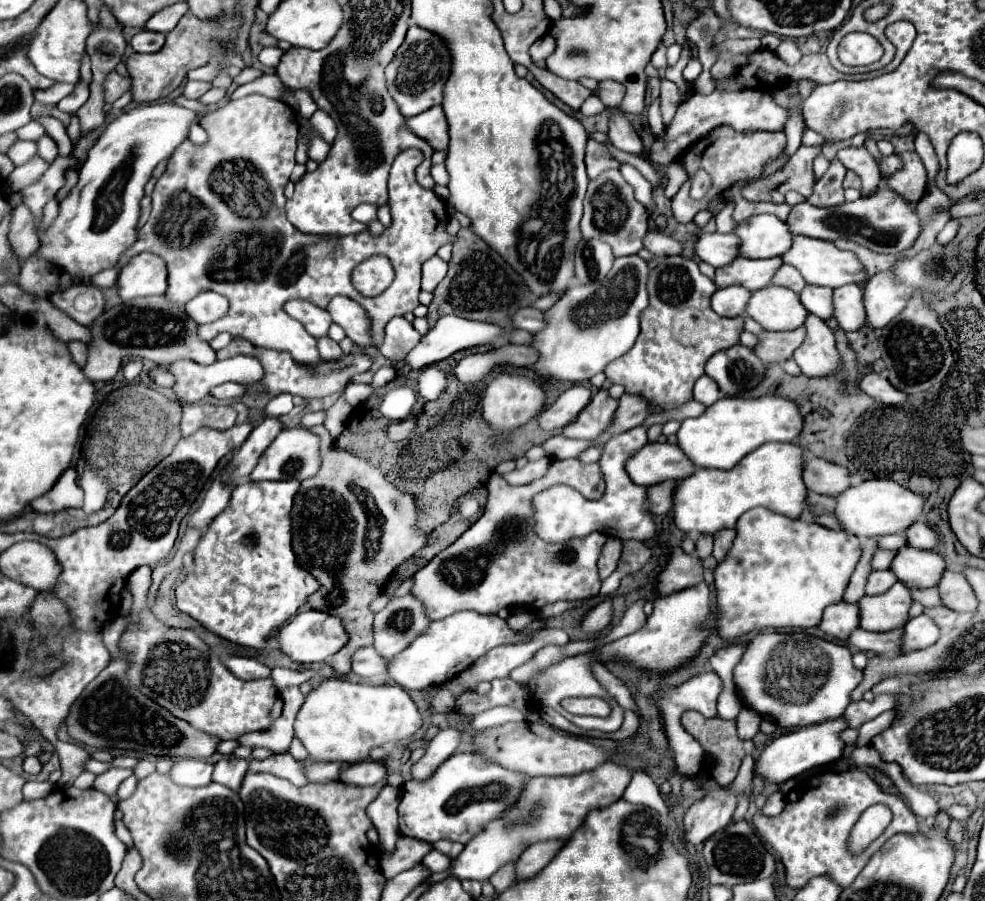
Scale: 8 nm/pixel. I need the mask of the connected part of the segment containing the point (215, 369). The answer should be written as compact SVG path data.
M238 355L231 359L216 361L209 366L200 365L190 360L180 360L170 365L169 373L175 377L173 391L175 391L177 399L181 403L197 403L197 401L205 399L215 385L227 383L227 381L235 381L235 383L241 383L241 385L255 385L255 383L259 383L259 379L263 379L265 369L259 363L259 359Z

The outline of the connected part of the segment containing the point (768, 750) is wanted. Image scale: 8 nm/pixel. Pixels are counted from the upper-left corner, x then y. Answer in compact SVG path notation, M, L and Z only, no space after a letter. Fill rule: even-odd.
M839 717L839 719L823 721L819 725L809 725L809 727L803 727L803 729L783 733L763 749L761 757L755 763L755 771L761 773L769 783L777 785L777 783L783 783L787 779L793 779L797 775L801 775L803 771L809 771L809 769L823 767L823 765L829 765L833 761L839 761L841 755L843 755L843 749L845 749L841 733L847 727L849 727L847 721L843 717Z

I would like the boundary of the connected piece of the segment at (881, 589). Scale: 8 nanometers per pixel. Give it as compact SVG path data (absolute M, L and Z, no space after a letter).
M887 569L887 571L873 571L869 575L869 583L867 583L867 595L881 595L887 591L887 587L893 587L897 583L897 575Z

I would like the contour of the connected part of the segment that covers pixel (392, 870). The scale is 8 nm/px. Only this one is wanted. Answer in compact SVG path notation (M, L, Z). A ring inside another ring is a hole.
M401 837L395 845L395 849L381 857L381 869L383 869L383 875L387 879L399 875L401 871L407 871L415 865L419 865L423 861L423 857L431 851L431 845L423 843L423 841L417 841L417 839L407 839L407 837Z

